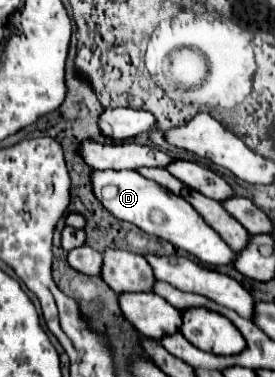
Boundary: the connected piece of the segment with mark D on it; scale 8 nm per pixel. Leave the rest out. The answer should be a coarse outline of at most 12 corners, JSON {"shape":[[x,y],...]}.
{"shape":[[128,170],[92,172],[118,220],[206,266],[236,252],[168,188]]}

